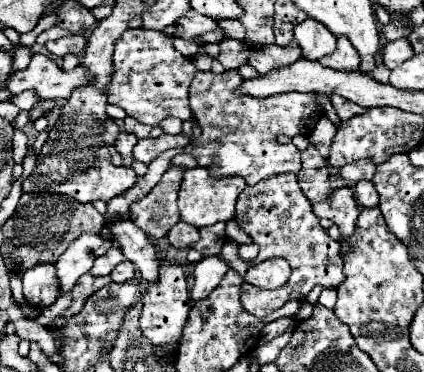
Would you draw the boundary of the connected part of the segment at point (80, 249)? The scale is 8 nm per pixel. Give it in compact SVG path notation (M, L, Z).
M83 233L69 245L69 249L55 263L59 285L63 287L63 297L59 297L59 303L55 303L55 307L47 307L47 311L41 311L39 325L49 327L51 321L59 317L67 305L71 305L71 287L77 283L77 279L83 273L91 269L95 259L105 255L111 247L113 243L101 237L99 233Z

